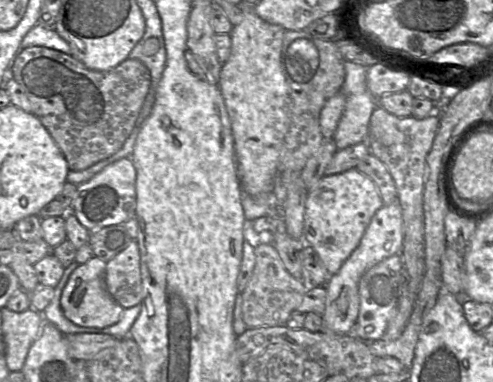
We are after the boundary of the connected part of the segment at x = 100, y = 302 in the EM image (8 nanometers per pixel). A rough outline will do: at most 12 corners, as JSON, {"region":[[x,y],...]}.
{"region":[[93,256],[60,299],[69,321],[105,328],[124,308],[107,291],[106,262]]}

